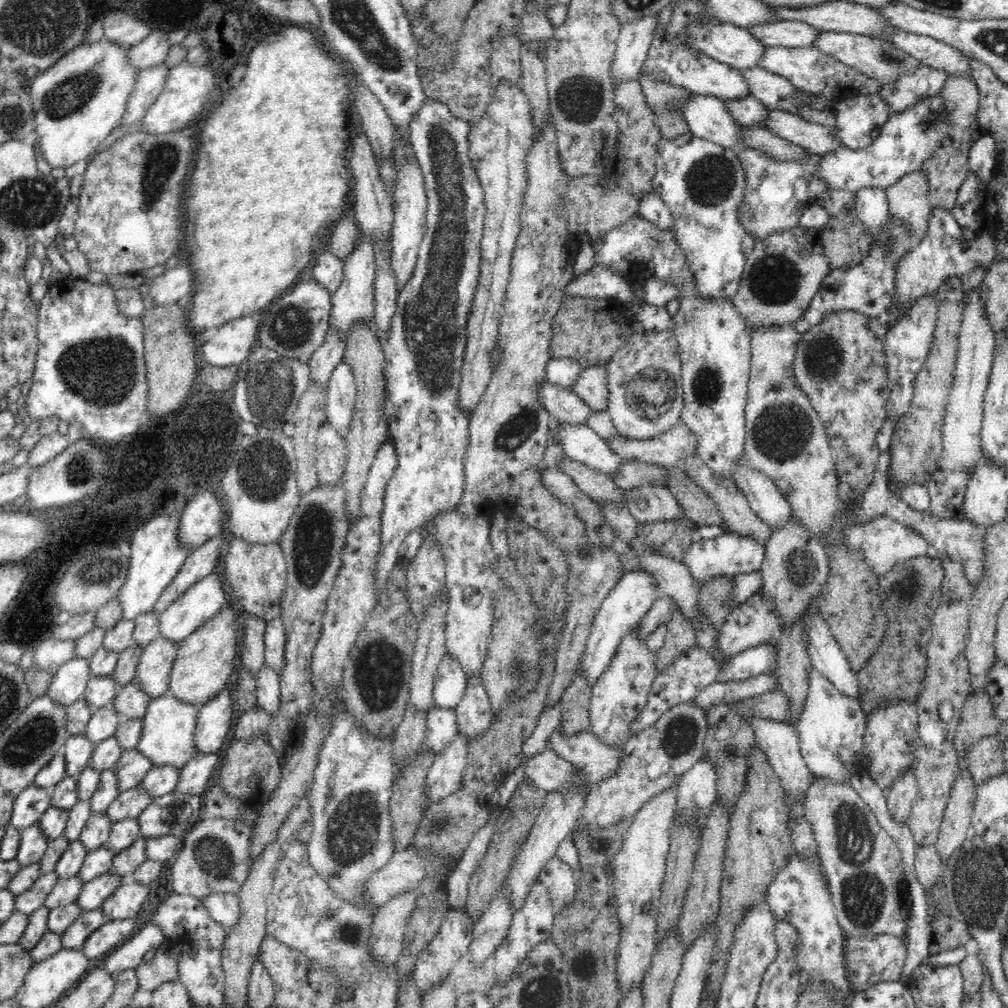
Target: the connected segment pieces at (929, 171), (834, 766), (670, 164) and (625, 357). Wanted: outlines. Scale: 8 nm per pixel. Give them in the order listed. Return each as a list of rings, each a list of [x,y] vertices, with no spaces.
[[[950,76],[947,78],[941,96],[944,98],[945,108],[949,110],[948,121],[950,121],[951,130],[935,154],[922,164],[920,171],[924,171],[928,177],[929,201],[932,210],[934,207],[942,207],[953,212],[960,187],[968,178],[969,152],[972,146],[984,136],[978,124],[981,99],[975,81],[968,76]]]
[[[813,668],[809,672],[809,680],[806,696],[808,700],[794,726],[802,756],[816,777],[828,777],[850,784],[852,774],[855,770],[860,770],[860,760],[863,759],[861,752],[864,748],[867,716],[859,700],[839,693],[816,669]]]
[[[691,132],[672,140],[661,138],[657,148],[653,192],[662,197],[674,217],[675,236],[688,257],[694,275],[696,295],[712,299],[733,299],[740,288],[742,274],[748,257],[754,250],[756,239],[741,226],[739,220],[739,208],[746,192],[746,173],[738,159],[739,156],[732,150],[699,138]]]
[[[672,326],[662,331],[642,328],[626,337],[622,346],[604,364],[608,381],[607,412],[613,425],[618,429],[618,434],[633,439],[651,439],[681,423],[685,402],[677,346]]]

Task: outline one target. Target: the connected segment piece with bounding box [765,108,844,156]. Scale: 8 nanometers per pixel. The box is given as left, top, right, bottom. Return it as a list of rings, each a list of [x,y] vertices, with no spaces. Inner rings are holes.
[[[768,109],[765,127],[772,134],[818,156],[844,148],[839,138],[830,135],[827,126],[808,122],[784,110]]]

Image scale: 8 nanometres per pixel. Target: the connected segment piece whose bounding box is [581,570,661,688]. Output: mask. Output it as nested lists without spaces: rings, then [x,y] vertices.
[[[634,570],[634,572],[623,574],[618,584],[612,588],[612,592],[606,596],[594,618],[581,665],[591,688],[597,682],[597,678],[600,678],[603,670],[609,665],[619,642],[626,638],[626,634],[630,634],[632,628],[640,625],[643,617],[661,596],[658,589],[657,581],[652,574],[647,571],[643,572],[643,570]]]

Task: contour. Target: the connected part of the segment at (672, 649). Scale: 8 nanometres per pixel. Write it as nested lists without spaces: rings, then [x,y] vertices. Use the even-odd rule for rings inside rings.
[[[674,610],[666,626],[667,636],[664,646],[656,652],[656,660],[660,668],[658,674],[661,673],[661,668],[667,668],[676,661],[679,654],[697,646],[695,629],[679,610]]]

